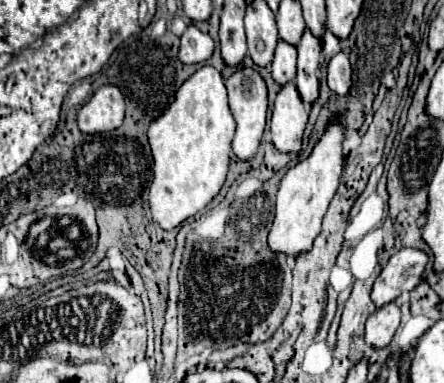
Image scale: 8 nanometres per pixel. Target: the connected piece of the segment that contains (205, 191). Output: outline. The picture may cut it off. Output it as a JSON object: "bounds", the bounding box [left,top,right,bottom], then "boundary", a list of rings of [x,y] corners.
{"bounds":[148,65,236,229],"boundary":[[[204,65],[178,89],[170,109],[148,129],[154,157],[150,211],[162,229],[176,229],[218,195],[228,173],[234,131],[236,125],[228,109],[222,75],[214,67]]]}

